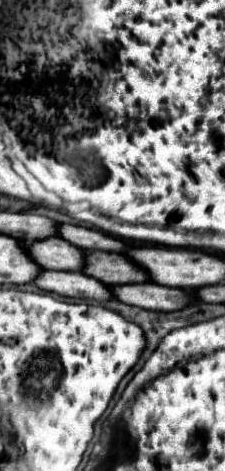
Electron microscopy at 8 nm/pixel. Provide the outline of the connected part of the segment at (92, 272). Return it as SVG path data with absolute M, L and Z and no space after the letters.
M86 251L86 267L82 269L82 273L98 279L104 285L148 281L146 271L130 263L126 255L108 251Z

